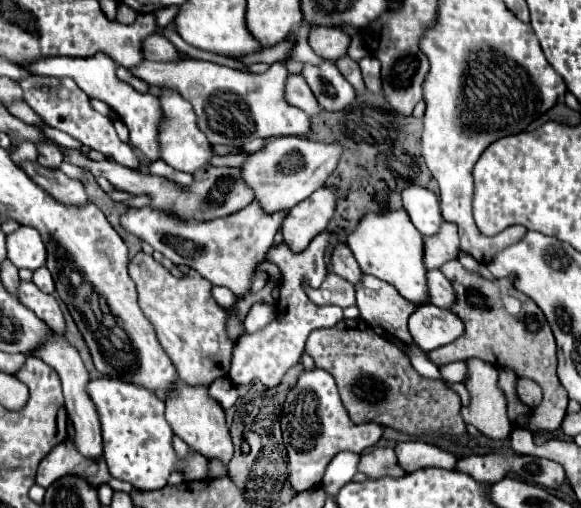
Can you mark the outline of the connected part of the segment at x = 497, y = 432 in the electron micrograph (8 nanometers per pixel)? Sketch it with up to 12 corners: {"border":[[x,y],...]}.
{"border":[[467,360],[471,404],[461,408],[467,424],[503,440],[511,432],[499,370]]}

